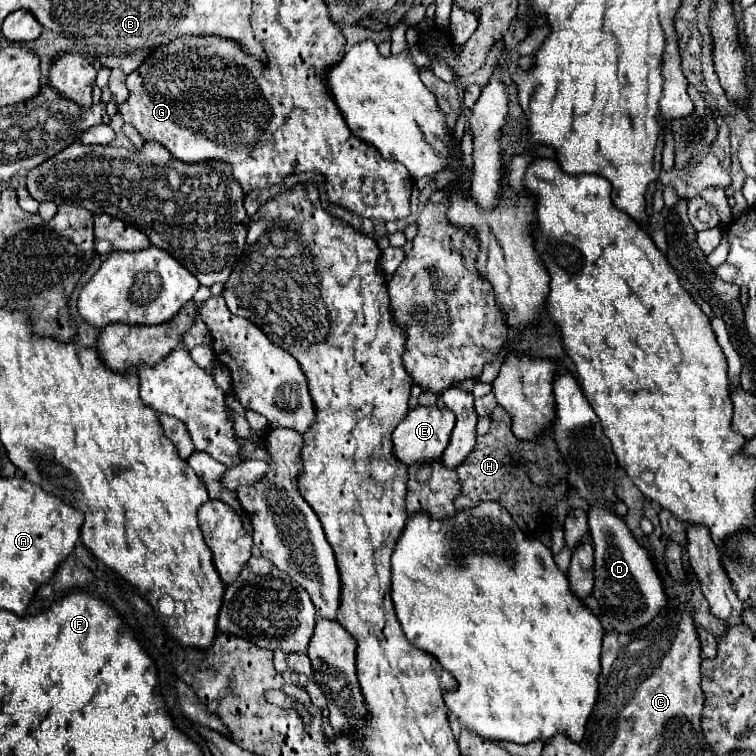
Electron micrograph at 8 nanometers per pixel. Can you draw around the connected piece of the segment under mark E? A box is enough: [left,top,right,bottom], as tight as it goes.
[392,406,454,466]

